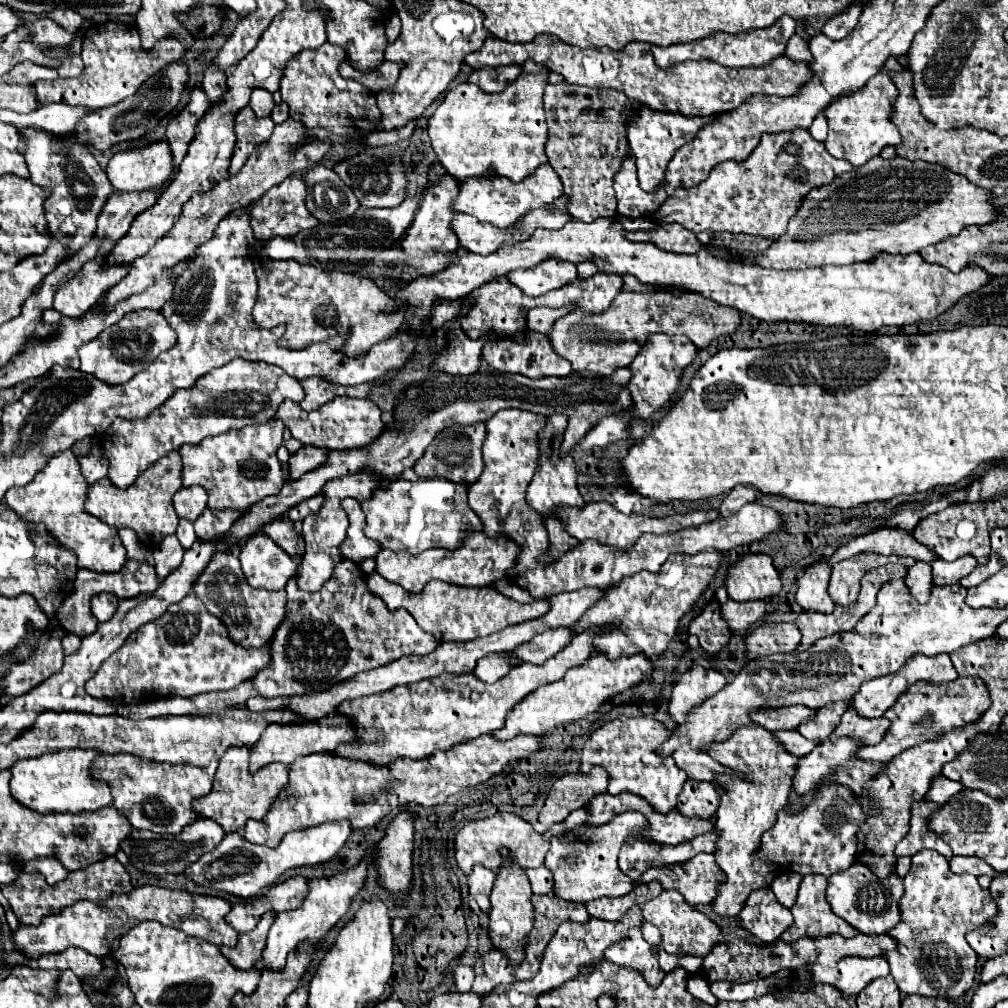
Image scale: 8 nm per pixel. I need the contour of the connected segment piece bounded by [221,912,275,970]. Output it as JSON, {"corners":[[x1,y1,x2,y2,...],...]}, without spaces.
{"corners":[[275,912,263,914,263,918,255,926,255,930,247,932,247,934,241,934,237,946,233,946,233,948,221,946,221,952,237,968,243,968,243,970,245,968,253,968,253,964,257,964,261,960,261,954,263,954,263,948,265,948,265,940,267,940,267,932,269,932,273,920,275,920]]}

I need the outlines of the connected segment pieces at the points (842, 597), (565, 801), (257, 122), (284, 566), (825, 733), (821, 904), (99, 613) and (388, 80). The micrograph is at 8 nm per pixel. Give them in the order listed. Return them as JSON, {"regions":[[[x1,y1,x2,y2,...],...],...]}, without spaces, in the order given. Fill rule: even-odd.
{"regions":[[[857,554,855,558,841,560,833,564,831,580,829,580,829,596,835,604,849,606,857,600,861,590,861,578,871,566,885,564,885,558,875,554],[871,556,871,560,869,560]],[[600,766,593,767,589,774,565,774,555,780,553,788,547,794,545,806,539,812,539,822,545,828,563,822,573,810,583,808,587,800,607,792,609,774,597,767]],[[250,108,239,110,235,116,237,144,235,144,231,166,243,166,243,160,249,156,251,148,255,148,263,140,268,140,274,127,275,124,269,117,258,119]],[[257,532,239,546,239,560,249,586,271,592,285,590,287,580,297,570,291,556,263,532]],[[827,704,827,708,817,710,817,716,803,722,797,730,807,738,815,742,823,742,831,736,835,726,839,724,843,712,849,708,849,704]],[[803,876,801,886,799,886,799,894,795,904,791,906,791,914,793,914,793,924,787,928,787,932,781,934,783,942,795,942,799,938,821,938,821,936,831,936,831,934,841,934,841,936,857,936,859,930,851,924,847,924,843,918,835,916,835,912,831,910,827,898,827,878,825,876]],[[99,594,99,596,93,596,91,610,93,610,95,618,99,618,99,622,107,622,115,614,117,604,119,604,119,600,115,596,111,596,111,594]],[[385,60,379,68,375,70,369,70,369,72,359,72,355,70,351,64,343,62,339,64,339,74,343,78,351,78,351,80,357,80,357,82,363,82,373,96,377,96,381,90,385,90,387,86,393,86,399,78,399,66,395,62,389,62]]]}

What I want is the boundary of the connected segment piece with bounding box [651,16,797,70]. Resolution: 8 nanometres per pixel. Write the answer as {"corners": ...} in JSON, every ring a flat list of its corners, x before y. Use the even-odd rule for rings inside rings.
{"corners":[[789,16,779,18,773,26,769,28,761,28,761,30,751,30,751,32,743,32,743,34,725,34,725,32,715,32,715,36,707,36,703,40,695,40,695,42,685,42,685,44,673,44,673,46,651,46,655,64,661,70,673,68,675,64,681,64,685,60,711,60,717,62,721,66,729,66,729,68,747,68,747,66,765,66,771,64,775,58,785,54,787,42,789,38,795,34,795,20,791,20]]}

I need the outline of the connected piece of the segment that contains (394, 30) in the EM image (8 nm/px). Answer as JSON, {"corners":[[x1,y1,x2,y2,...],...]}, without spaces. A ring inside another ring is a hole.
{"corners":[[391,16,387,26,385,26,385,36,387,36,387,42,393,44,397,38,399,38,399,32,401,32,401,20,397,16]]}

